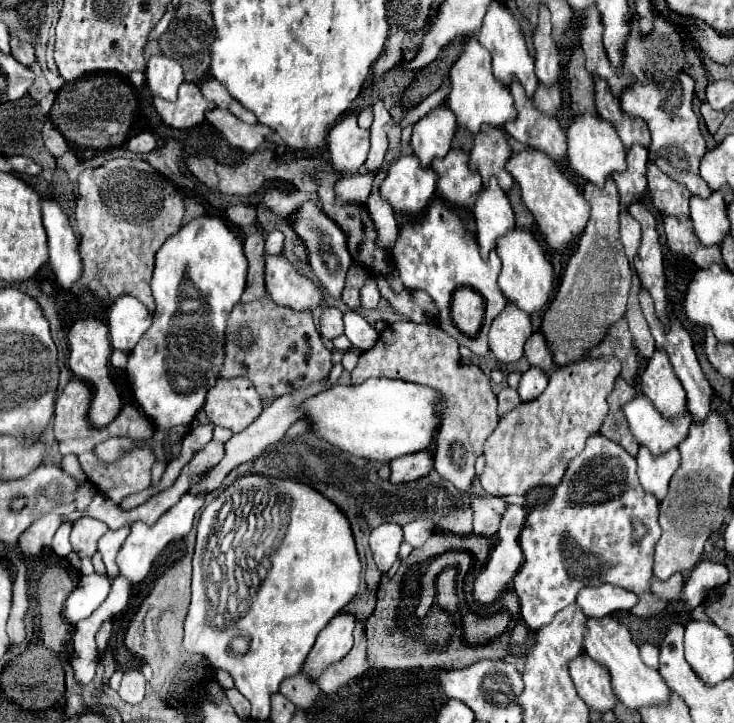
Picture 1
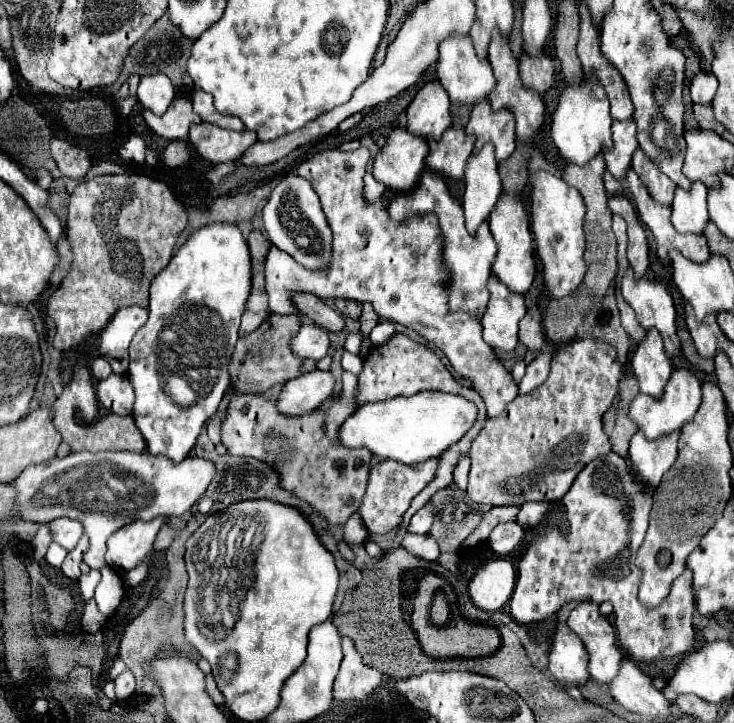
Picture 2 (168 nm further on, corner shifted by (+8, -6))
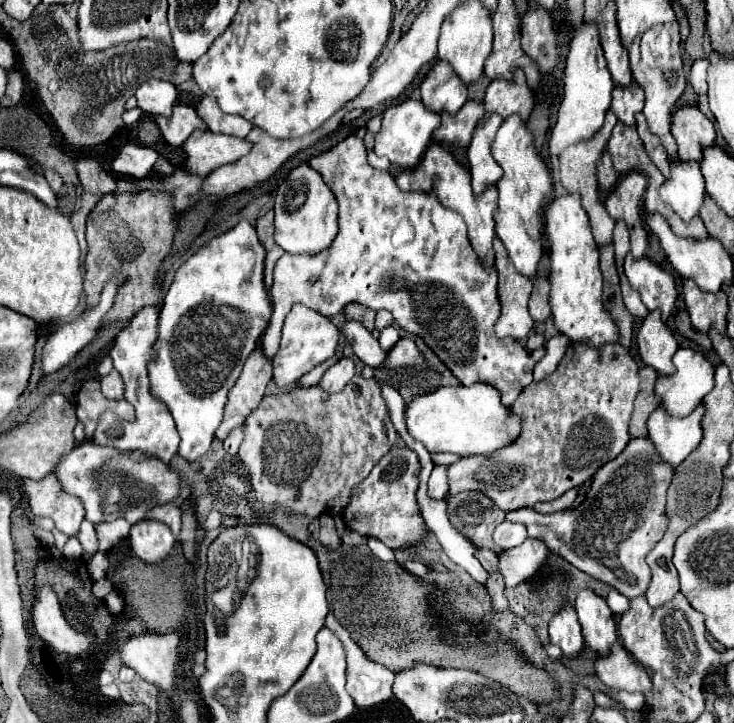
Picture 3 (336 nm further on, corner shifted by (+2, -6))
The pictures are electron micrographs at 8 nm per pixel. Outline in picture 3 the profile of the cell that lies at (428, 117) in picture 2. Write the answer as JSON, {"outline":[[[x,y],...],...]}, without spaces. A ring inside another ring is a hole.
{"outline":[[[437,59],[421,81],[421,101],[437,113],[457,113],[467,101],[467,87],[447,61]]]}

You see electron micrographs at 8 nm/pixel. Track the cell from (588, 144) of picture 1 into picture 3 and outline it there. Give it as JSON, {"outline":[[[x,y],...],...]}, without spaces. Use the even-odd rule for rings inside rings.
{"outline":[[[581,23],[581,27],[575,29],[575,35],[569,43],[569,53],[565,61],[565,77],[563,77],[563,101],[557,111],[555,127],[551,129],[549,137],[549,153],[559,155],[567,145],[573,145],[577,141],[593,137],[593,133],[599,131],[603,125],[605,113],[611,105],[611,73],[607,69],[607,61],[603,57],[603,47],[599,41],[599,31],[591,23]]]}

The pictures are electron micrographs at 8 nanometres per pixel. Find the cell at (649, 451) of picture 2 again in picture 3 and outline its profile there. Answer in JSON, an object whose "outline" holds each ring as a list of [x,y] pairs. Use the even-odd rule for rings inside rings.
{"outline":[[[703,403],[685,417],[669,415],[663,405],[659,405],[651,413],[647,429],[663,461],[677,467],[681,461],[685,461],[687,455],[691,455],[699,447],[703,439],[703,429],[701,429],[703,413],[705,413]]]}

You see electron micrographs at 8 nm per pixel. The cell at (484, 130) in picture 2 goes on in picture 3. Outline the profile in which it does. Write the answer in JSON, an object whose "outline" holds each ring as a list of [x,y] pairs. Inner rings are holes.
{"outline":[[[515,69],[513,79],[495,79],[489,83],[485,93],[485,117],[499,113],[503,119],[511,113],[519,113],[523,119],[529,117],[535,105],[535,93],[529,89],[521,69]]]}

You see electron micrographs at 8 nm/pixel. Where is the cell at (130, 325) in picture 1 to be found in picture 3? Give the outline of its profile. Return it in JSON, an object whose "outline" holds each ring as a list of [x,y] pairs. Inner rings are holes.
{"outline":[[[153,305],[143,307],[133,317],[131,325],[117,335],[109,355],[115,363],[115,369],[123,377],[125,399],[135,407],[135,421],[127,423],[121,421],[119,417],[101,417],[99,427],[93,435],[93,443],[113,447],[117,451],[143,451],[149,457],[157,457],[163,463],[171,463],[171,459],[177,455],[179,449],[179,433],[175,429],[175,421],[169,413],[169,407],[151,393],[151,383],[147,373],[147,365],[153,361],[151,357],[155,357],[153,345],[157,341],[157,321],[159,321],[159,309]]]}

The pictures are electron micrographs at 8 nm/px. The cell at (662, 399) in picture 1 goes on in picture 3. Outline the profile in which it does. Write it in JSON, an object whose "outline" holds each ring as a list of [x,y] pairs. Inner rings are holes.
{"outline":[[[651,311],[637,333],[639,355],[645,365],[657,369],[659,375],[673,373],[673,355],[677,349],[677,339],[671,329],[663,323],[659,311]]]}

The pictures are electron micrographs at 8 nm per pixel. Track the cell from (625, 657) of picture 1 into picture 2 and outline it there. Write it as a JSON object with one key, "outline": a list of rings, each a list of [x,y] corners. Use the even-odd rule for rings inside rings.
{"outline":[[[589,601],[579,603],[579,607],[575,607],[571,611],[567,625],[581,639],[581,643],[585,645],[585,649],[589,653],[589,673],[591,673],[593,681],[597,681],[599,685],[609,685],[617,677],[617,673],[625,661],[625,655],[619,647],[619,639],[617,639],[615,629],[611,627],[611,623],[603,615],[599,615],[599,605],[589,603]]]}

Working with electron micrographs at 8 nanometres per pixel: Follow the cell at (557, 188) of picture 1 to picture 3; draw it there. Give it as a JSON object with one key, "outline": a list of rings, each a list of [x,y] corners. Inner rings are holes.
{"outline":[[[563,195],[553,199],[545,207],[545,231],[551,245],[551,311],[553,311],[553,325],[559,333],[567,335],[573,343],[585,343],[589,347],[595,345],[595,349],[601,349],[605,343],[617,343],[619,341],[619,329],[615,321],[611,319],[609,311],[603,307],[601,301],[601,287],[603,287],[603,275],[599,269],[599,249],[593,239],[587,213],[583,213],[579,195]]]}

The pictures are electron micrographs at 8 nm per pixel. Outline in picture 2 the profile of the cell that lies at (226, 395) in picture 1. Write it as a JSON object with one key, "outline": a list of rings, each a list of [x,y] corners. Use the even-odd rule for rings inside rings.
{"outline":[[[343,371],[341,401],[325,413],[313,411],[305,417],[281,417],[275,401],[267,401],[261,395],[231,395],[221,423],[221,443],[231,455],[269,461],[281,473],[283,489],[295,491],[301,499],[309,501],[329,523],[345,523],[361,507],[371,465],[371,453],[365,453],[365,449],[341,449],[337,445],[337,429],[355,407],[355,401],[349,401],[353,389],[357,389],[357,377]]]}

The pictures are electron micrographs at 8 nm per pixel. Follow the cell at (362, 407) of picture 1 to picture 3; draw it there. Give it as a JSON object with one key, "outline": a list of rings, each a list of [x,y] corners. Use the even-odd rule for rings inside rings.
{"outline":[[[473,383],[469,387],[441,387],[433,393],[415,397],[407,405],[407,427],[429,453],[445,451],[459,457],[471,457],[491,455],[515,441],[521,431],[521,417],[501,403],[501,393],[493,385]]]}

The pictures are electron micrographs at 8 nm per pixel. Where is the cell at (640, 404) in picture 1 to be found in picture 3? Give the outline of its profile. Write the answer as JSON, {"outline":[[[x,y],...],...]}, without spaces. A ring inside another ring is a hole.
{"outline":[[[679,347],[677,353],[673,355],[673,365],[675,365],[675,373],[667,377],[659,377],[655,385],[655,393],[661,397],[661,405],[665,405],[671,415],[687,415],[713,389],[715,367],[699,349],[691,349],[691,347]]]}

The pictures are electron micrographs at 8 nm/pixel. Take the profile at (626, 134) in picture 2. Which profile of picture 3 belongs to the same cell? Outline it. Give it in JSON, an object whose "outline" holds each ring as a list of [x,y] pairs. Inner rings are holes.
{"outline":[[[631,81],[631,85],[615,85],[611,93],[611,111],[621,119],[625,125],[635,123],[635,115],[643,109],[645,93],[637,81]]]}

